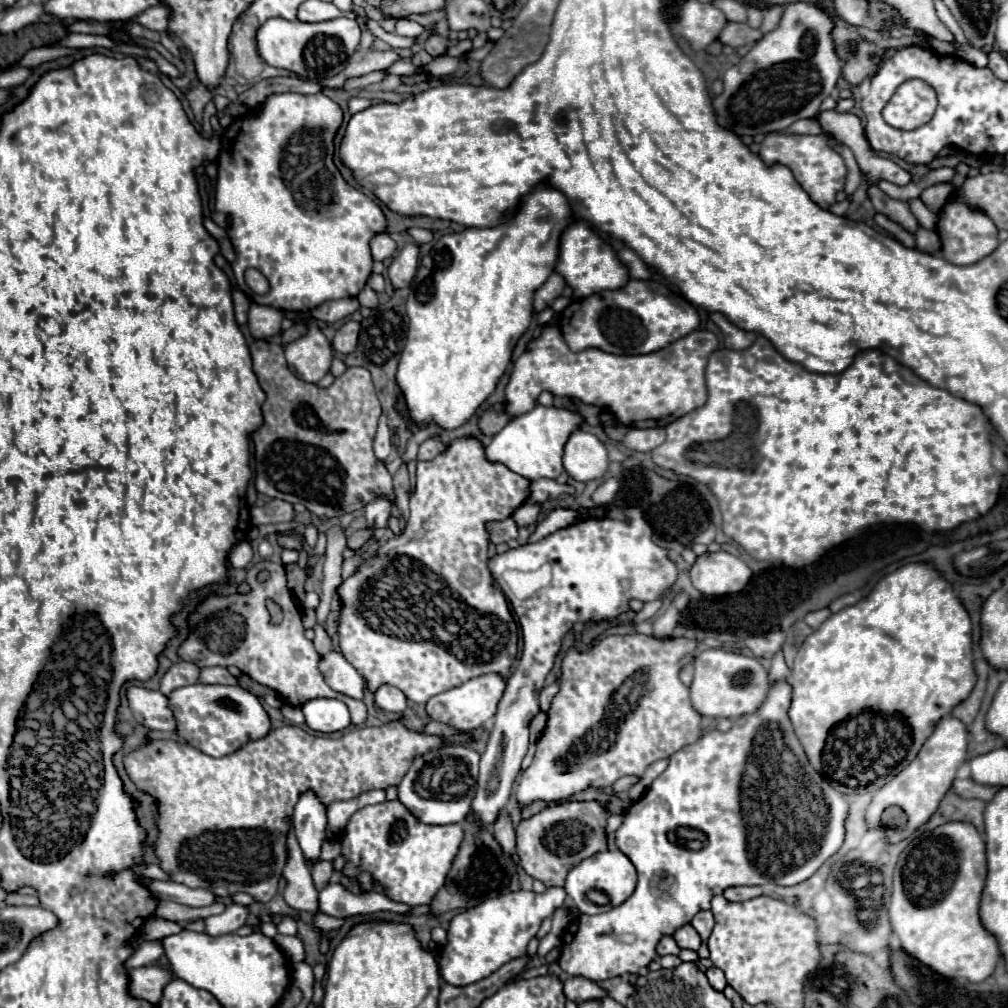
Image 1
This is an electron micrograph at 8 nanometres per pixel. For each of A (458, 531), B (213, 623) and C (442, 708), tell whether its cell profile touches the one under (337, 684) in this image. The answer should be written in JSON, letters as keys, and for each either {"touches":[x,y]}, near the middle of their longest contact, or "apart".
{"A":{"touches":[355,668]},"B":{"touches":[331,687]},"C":"apart"}

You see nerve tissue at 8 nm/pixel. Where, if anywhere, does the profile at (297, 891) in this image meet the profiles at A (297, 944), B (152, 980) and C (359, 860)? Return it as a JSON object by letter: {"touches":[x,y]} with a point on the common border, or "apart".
{"A":"apart","B":"apart","C":"apart"}

